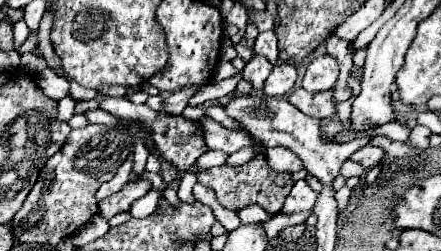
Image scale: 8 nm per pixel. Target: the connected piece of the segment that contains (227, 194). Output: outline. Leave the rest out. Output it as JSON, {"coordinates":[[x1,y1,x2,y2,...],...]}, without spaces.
{"coordinates":[[257,155,253,157,249,163,245,165,239,165,239,167,227,167,227,165,221,165,221,167,211,167,207,171,201,171,197,175,199,183,211,187,215,191,215,197,217,201,225,207,225,209,231,209,231,211,239,211,243,209,245,205,251,205,251,203,257,203,261,205,269,215,275,215,279,213,279,209,283,207,283,201,287,199,291,187,293,187,293,179,289,173,275,173,273,169,269,169,267,161,265,161,265,155]]}

